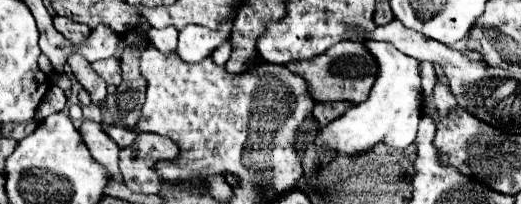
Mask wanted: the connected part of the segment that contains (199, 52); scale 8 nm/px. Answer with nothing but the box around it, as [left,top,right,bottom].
[179,21,231,63]

